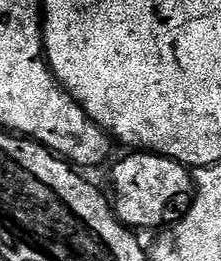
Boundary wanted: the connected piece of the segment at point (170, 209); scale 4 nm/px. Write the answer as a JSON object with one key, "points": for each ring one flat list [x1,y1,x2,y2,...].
{"points":[[131,151,111,169,110,196,115,216,132,231,174,226,189,211,195,200,195,178,192,170,172,157,150,151]]}

